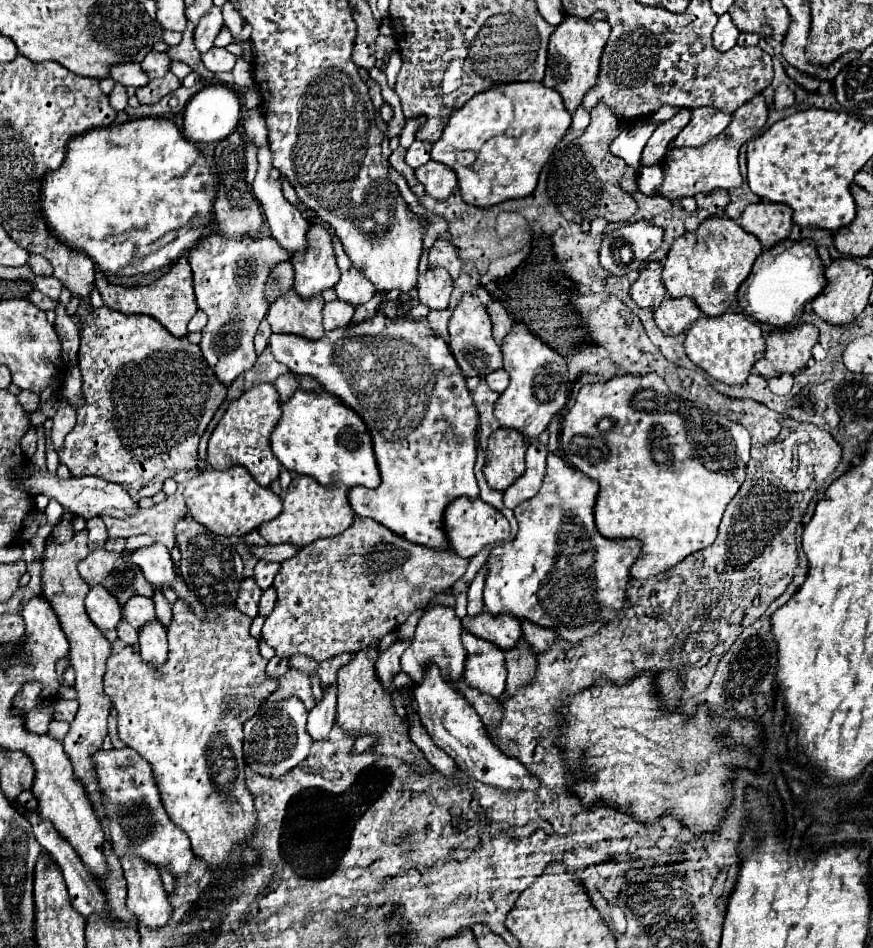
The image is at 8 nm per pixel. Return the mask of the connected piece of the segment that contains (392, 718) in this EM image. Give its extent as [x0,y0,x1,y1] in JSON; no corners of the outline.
[336,644,428,772]

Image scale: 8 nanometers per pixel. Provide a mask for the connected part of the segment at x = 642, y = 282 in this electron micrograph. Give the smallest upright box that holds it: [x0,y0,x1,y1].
[630,262,666,310]

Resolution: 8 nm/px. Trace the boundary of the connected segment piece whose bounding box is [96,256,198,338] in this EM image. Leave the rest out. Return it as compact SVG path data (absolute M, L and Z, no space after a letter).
M186 256L178 258L176 264L172 266L172 270L168 274L164 274L160 280L156 280L150 286L134 286L134 288L122 288L122 286L114 286L108 284L104 274L96 268L96 286L102 294L104 306L110 310L118 310L124 314L146 314L156 318L172 336L176 338L184 338L188 334L186 326L190 322L190 318L196 314L198 306L196 306L196 298L194 298L194 282L192 282L192 270L190 270L190 262Z

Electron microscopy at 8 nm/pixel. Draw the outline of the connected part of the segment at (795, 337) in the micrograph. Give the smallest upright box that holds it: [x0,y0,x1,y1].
[754,324,818,378]

